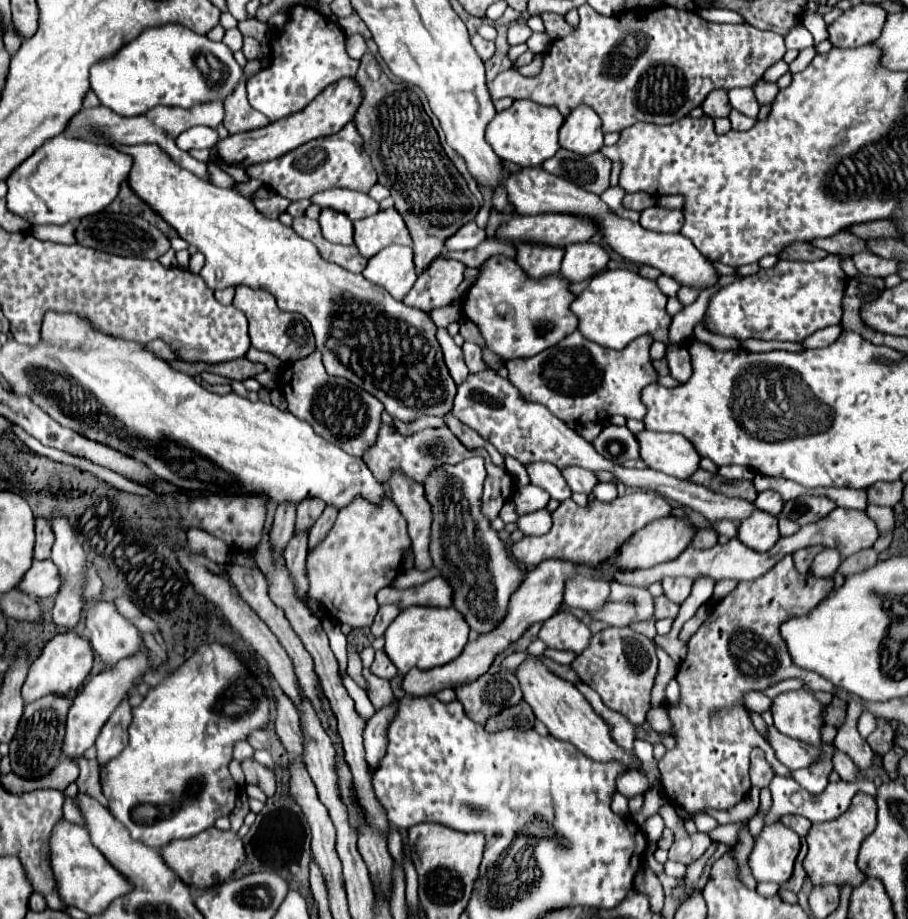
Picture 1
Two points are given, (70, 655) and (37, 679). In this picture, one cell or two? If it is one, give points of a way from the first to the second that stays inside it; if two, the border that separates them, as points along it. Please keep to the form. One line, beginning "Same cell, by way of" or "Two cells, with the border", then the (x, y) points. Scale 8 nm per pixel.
Same cell, by way of (53, 670)

